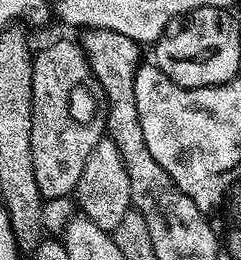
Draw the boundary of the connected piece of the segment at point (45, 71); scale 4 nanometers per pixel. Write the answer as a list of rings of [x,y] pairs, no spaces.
[[[59,39],[56,43],[49,44],[40,55],[38,52],[34,56],[34,63],[32,65],[32,159],[37,189],[40,190],[44,200],[70,196],[75,190],[77,181],[81,181],[81,169],[85,169],[85,161],[89,161],[89,153],[93,153],[93,145],[97,145],[97,141],[104,138],[105,135],[105,107],[101,102],[103,98],[104,94],[101,85],[89,65],[87,54],[78,42],[70,43],[67,39]]]

